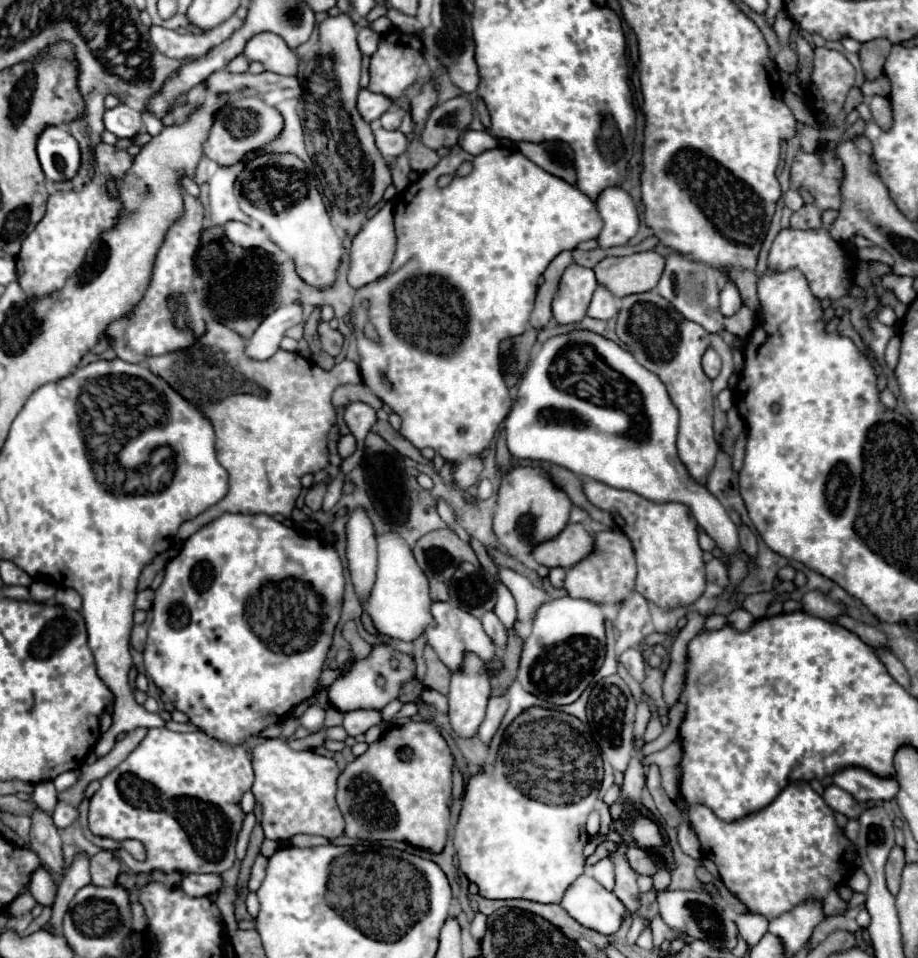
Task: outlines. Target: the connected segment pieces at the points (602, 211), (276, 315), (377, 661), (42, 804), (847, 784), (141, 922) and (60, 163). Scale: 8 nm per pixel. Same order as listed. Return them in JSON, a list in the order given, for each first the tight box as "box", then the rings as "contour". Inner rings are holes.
[{"box":[597,186,639,248],"contour":[[[619,186],[605,188],[597,198],[597,210],[603,220],[603,230],[597,238],[601,248],[627,244],[639,228],[637,208],[633,198]]]},{"box":[245,302,303,360],"contour":[[[291,302],[287,306],[277,308],[273,314],[269,314],[261,322],[257,332],[249,338],[245,354],[249,354],[249,358],[253,358],[253,360],[271,358],[279,350],[279,344],[281,344],[285,332],[291,326],[301,324],[301,322],[303,322],[303,306],[301,306],[301,302]]]},{"box":[329,644,415,712],"contour":[[[375,644],[371,654],[363,660],[355,660],[353,666],[349,668],[347,674],[337,678],[329,686],[329,702],[339,710],[339,712],[353,712],[353,710],[381,710],[385,708],[391,700],[399,696],[399,690],[405,682],[409,682],[415,676],[415,660],[411,654],[399,652],[387,644]],[[397,658],[399,666],[393,668],[391,660]],[[383,678],[383,680],[379,680]]]},{"box":[33,782,57,815],"contour":[[[53,782],[37,783],[34,787],[33,801],[38,808],[52,815],[57,803],[57,790]]]},{"box":[835,770,899,800],"contour":[[[841,770],[841,774],[835,774],[835,784],[849,794],[853,794],[855,800],[893,800],[899,792],[899,782],[889,778],[873,778],[873,774],[865,774],[865,770]]]},{"box":[131,902,148,932],"contour":[[[135,902],[131,906],[133,912],[133,928],[136,931],[142,932],[148,925],[148,919],[145,915],[144,908],[138,902]]]},{"box":[37,124,79,182],"contour":[[[63,124],[47,126],[37,138],[37,156],[47,178],[61,182],[77,174],[79,146]]]}]

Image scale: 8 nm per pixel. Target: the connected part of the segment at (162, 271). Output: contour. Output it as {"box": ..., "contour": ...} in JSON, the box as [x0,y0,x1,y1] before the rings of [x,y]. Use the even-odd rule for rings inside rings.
{"box":[105,192,205,364],"contour":[[[183,192],[183,214],[173,222],[165,234],[165,242],[157,252],[149,288],[143,294],[143,300],[121,320],[115,320],[107,326],[105,334],[113,338],[113,352],[125,360],[139,364],[147,356],[167,354],[185,346],[191,346],[195,338],[205,332],[205,322],[201,316],[201,306],[195,304],[193,290],[193,256],[203,232],[203,204],[197,196]]]}

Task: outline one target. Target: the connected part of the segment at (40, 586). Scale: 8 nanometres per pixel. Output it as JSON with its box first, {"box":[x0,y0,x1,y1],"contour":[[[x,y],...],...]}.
{"box":[31,580,55,602],"contour":[[[35,580],[31,584],[31,600],[33,602],[49,602],[55,594],[55,588],[45,580]]]}

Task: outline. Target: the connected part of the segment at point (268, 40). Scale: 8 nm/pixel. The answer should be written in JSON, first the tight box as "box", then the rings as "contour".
{"box":[243,32,299,76],"contour":[[[259,32],[255,34],[243,54],[253,62],[263,62],[265,70],[275,72],[275,74],[283,74],[283,76],[297,76],[299,70],[299,62],[293,50],[289,50],[289,46],[285,44],[285,40],[273,32]]]}

